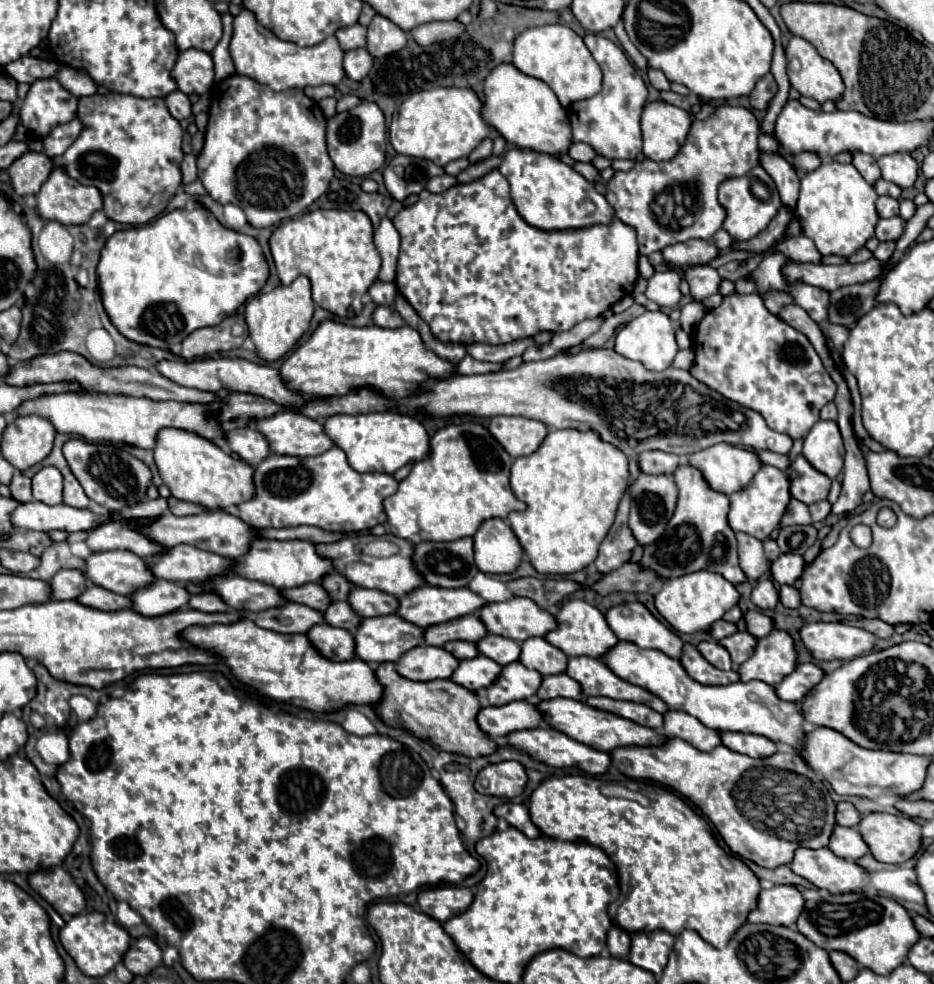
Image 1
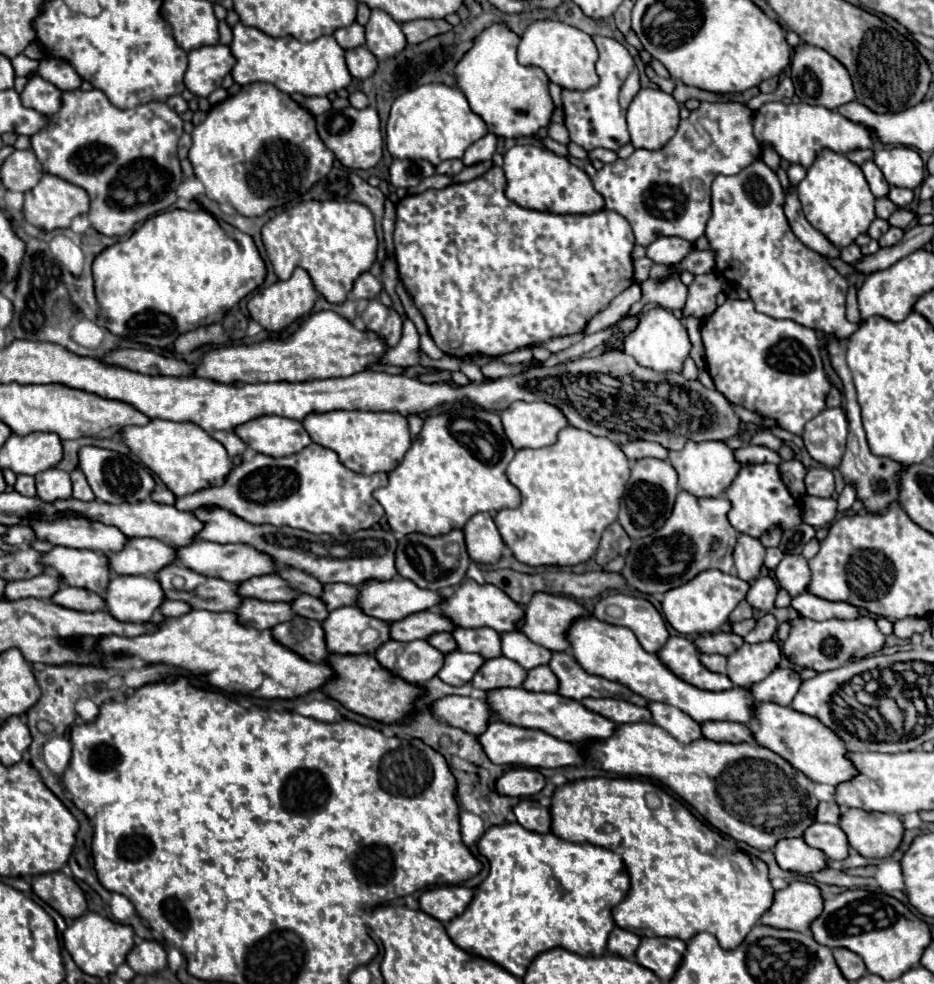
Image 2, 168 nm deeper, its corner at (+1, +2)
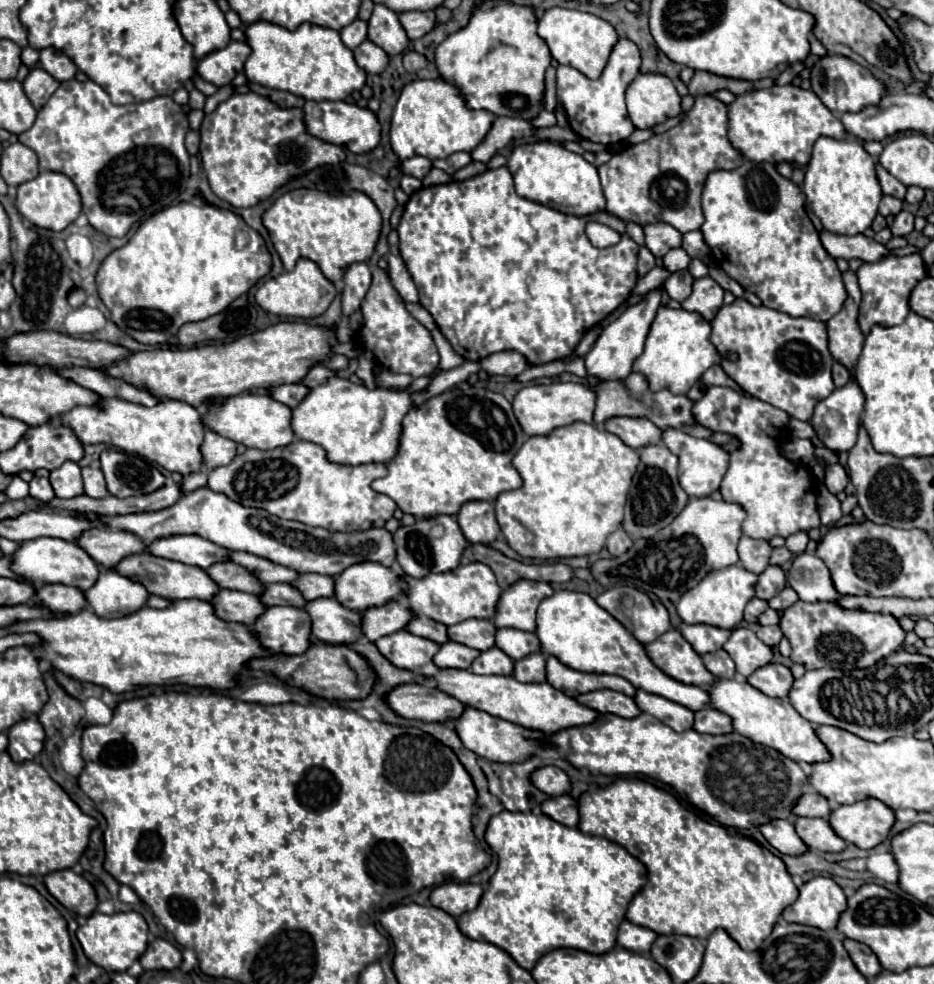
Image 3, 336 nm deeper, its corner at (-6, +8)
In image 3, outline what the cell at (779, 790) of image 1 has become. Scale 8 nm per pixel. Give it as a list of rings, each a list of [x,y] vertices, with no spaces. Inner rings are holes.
[[[598,714],[596,722],[560,730],[548,742],[560,748],[572,766],[586,768],[592,774],[644,774],[666,782],[718,824],[740,830],[762,826],[770,820],[788,820],[808,780],[800,764],[738,732],[710,736],[686,730],[678,734],[650,714],[630,720],[614,714]]]

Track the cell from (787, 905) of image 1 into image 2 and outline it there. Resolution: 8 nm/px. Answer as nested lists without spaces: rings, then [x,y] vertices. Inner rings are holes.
[[[791,882],[787,888],[775,892],[775,902],[763,914],[761,924],[809,932],[811,922],[819,918],[821,912],[823,912],[821,890],[809,882]]]

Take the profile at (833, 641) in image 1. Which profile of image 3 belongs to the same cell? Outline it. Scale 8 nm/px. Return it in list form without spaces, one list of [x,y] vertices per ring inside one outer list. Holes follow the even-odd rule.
[[[798,600],[796,604],[784,610],[780,628],[792,644],[792,654],[790,654],[792,662],[806,666],[806,670],[826,668],[826,666],[840,670],[868,668],[876,664],[880,658],[900,648],[906,636],[894,616],[850,612],[830,602],[806,604],[802,600]]]

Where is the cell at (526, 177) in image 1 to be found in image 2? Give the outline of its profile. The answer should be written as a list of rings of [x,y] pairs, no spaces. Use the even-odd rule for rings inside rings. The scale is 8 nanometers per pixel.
[[[517,144],[505,154],[503,164],[507,176],[507,190],[505,194],[509,200],[523,208],[553,212],[553,214],[593,214],[599,212],[605,202],[601,194],[595,192],[591,178],[585,170],[577,168],[565,156],[557,156],[555,152],[537,146],[537,144]]]

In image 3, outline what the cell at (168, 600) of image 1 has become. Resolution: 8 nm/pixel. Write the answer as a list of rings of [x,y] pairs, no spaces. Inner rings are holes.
[[[104,570],[98,582],[86,592],[86,600],[100,618],[122,618],[124,614],[134,614],[144,608],[150,594],[144,586],[128,582],[116,570]]]

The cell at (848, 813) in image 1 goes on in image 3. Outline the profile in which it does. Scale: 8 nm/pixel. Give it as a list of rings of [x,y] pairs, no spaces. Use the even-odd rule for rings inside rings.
[[[808,790],[808,792],[796,802],[796,806],[794,806],[794,810],[792,810],[792,814],[796,814],[796,816],[820,816],[820,818],[828,818],[830,812],[832,812],[830,802],[828,802],[824,796],[816,794],[814,790]]]

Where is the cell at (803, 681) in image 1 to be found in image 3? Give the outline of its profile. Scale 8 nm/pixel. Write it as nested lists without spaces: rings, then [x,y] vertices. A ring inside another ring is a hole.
[[[768,664],[764,668],[758,668],[752,676],[748,676],[748,684],[772,698],[788,698],[792,682],[792,670],[784,664]]]

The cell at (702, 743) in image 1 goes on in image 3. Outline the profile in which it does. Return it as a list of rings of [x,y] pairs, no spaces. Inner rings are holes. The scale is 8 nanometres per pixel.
[[[638,690],[634,700],[642,712],[652,714],[654,718],[668,724],[676,732],[684,732],[684,730],[692,728],[694,712],[682,704],[676,704],[664,696],[656,696],[656,694],[650,694],[644,690]]]

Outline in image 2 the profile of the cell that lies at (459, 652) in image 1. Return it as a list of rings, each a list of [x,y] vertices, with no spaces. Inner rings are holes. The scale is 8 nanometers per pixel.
[[[437,632],[437,634],[429,636],[427,642],[429,642],[433,648],[437,648],[439,652],[443,652],[443,654],[457,648],[457,644],[453,644],[453,636],[451,636],[449,632]]]

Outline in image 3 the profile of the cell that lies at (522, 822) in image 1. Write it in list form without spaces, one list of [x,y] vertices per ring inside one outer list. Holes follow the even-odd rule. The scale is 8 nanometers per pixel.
[[[558,796],[558,798],[546,798],[540,804],[542,812],[546,816],[550,816],[552,820],[576,828],[578,826],[578,808],[576,808],[576,800],[572,800],[570,796]]]

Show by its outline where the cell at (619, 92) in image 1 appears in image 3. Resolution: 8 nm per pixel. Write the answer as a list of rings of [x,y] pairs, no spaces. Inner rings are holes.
[[[620,38],[612,54],[608,58],[608,64],[598,80],[590,80],[584,74],[578,74],[572,66],[558,66],[556,70],[556,94],[562,102],[570,128],[580,136],[596,144],[614,146],[624,142],[632,132],[632,120],[628,118],[628,110],[624,106],[624,90],[634,82],[636,74],[640,74],[640,50],[634,42],[628,42],[628,38]]]

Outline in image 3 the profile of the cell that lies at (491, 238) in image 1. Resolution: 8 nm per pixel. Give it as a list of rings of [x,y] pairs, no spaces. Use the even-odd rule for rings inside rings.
[[[506,166],[496,168],[496,170],[486,170],[484,174],[472,176],[472,178],[462,180],[462,182],[448,182],[448,184],[440,184],[440,186],[420,188],[418,192],[414,192],[410,196],[408,204],[404,206],[404,214],[402,214],[402,220],[398,226],[398,238],[400,238],[402,260],[404,260],[418,292],[420,292],[420,304],[432,314],[432,318],[436,320],[444,338],[450,342],[454,352],[460,354],[464,360],[482,360],[482,358],[486,358],[494,352],[502,352],[502,350],[516,350],[516,352],[524,354],[528,364],[546,364],[552,360],[562,360],[574,352],[574,348],[578,346],[584,332],[588,332],[590,328],[600,324],[624,300],[630,298],[630,290],[634,288],[634,284],[638,280],[638,272],[636,272],[638,244],[626,234],[626,222],[624,220],[608,214],[606,210],[602,210],[598,214],[590,214],[590,216],[570,216],[570,214],[562,214],[558,210],[552,210],[548,206],[542,206],[538,202],[526,200],[526,198],[516,194],[512,174]],[[590,220],[606,224],[612,230],[616,230],[620,234],[620,242],[614,246],[608,246],[608,248],[592,246],[592,242],[586,236],[586,222],[590,222]]]

